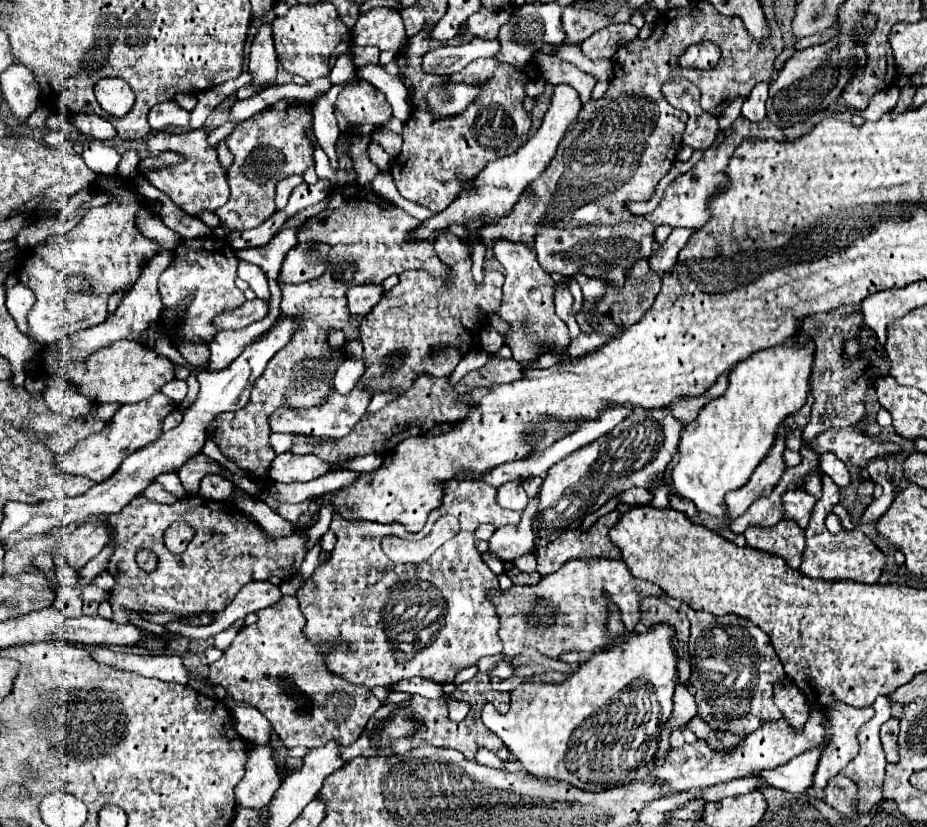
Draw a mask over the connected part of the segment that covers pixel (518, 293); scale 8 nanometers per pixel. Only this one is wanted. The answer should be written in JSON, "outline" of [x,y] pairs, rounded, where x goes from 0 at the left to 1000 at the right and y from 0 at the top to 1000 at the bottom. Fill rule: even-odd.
{"outline":[[[535,293],[533,310],[546,326],[544,358],[542,358],[537,382],[550,394],[550,399],[546,404],[546,418],[552,423],[554,435],[570,438],[572,433],[580,430],[580,426],[583,426],[580,416],[565,414],[570,399],[580,399],[585,414],[587,411],[598,414],[602,426],[608,428],[608,423],[615,416],[615,406],[613,406],[613,394],[598,377],[598,348],[600,348],[600,341],[595,339],[593,331],[589,331],[583,324],[583,319],[578,314],[578,305],[567,300],[561,293]],[[565,385],[570,385],[570,399],[565,399],[565,394],[561,394],[561,389],[565,389]]]}

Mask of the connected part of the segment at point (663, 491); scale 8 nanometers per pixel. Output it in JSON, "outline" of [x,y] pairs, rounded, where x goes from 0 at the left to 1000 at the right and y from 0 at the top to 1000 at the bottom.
{"outline":[[[712,585],[710,590],[706,590],[703,597],[706,597],[706,602],[699,607],[699,612],[703,612],[703,614],[712,614],[712,617],[723,614],[723,605],[721,605],[723,593],[721,593],[718,585]]]}

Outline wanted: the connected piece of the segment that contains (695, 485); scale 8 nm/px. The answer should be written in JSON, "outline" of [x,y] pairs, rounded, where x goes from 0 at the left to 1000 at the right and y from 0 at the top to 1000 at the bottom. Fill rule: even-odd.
{"outline":[[[878,414],[844,416],[818,423],[796,438],[785,452],[783,474],[766,484],[734,527],[731,554],[725,566],[725,583],[734,600],[746,605],[755,619],[781,624],[781,600],[807,583],[811,568],[833,542],[837,520],[846,505],[863,493],[874,476],[874,445]]]}

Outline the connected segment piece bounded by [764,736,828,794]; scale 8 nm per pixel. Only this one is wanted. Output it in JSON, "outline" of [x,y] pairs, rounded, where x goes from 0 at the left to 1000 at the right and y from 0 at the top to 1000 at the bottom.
{"outline":[[[893,890],[885,902],[869,907],[867,912],[850,919],[846,926],[824,933],[824,941],[831,946],[831,949],[837,950],[841,955],[867,960],[878,948],[878,933],[882,929],[882,919],[885,919],[885,912],[889,909],[891,900],[893,900]]]}

